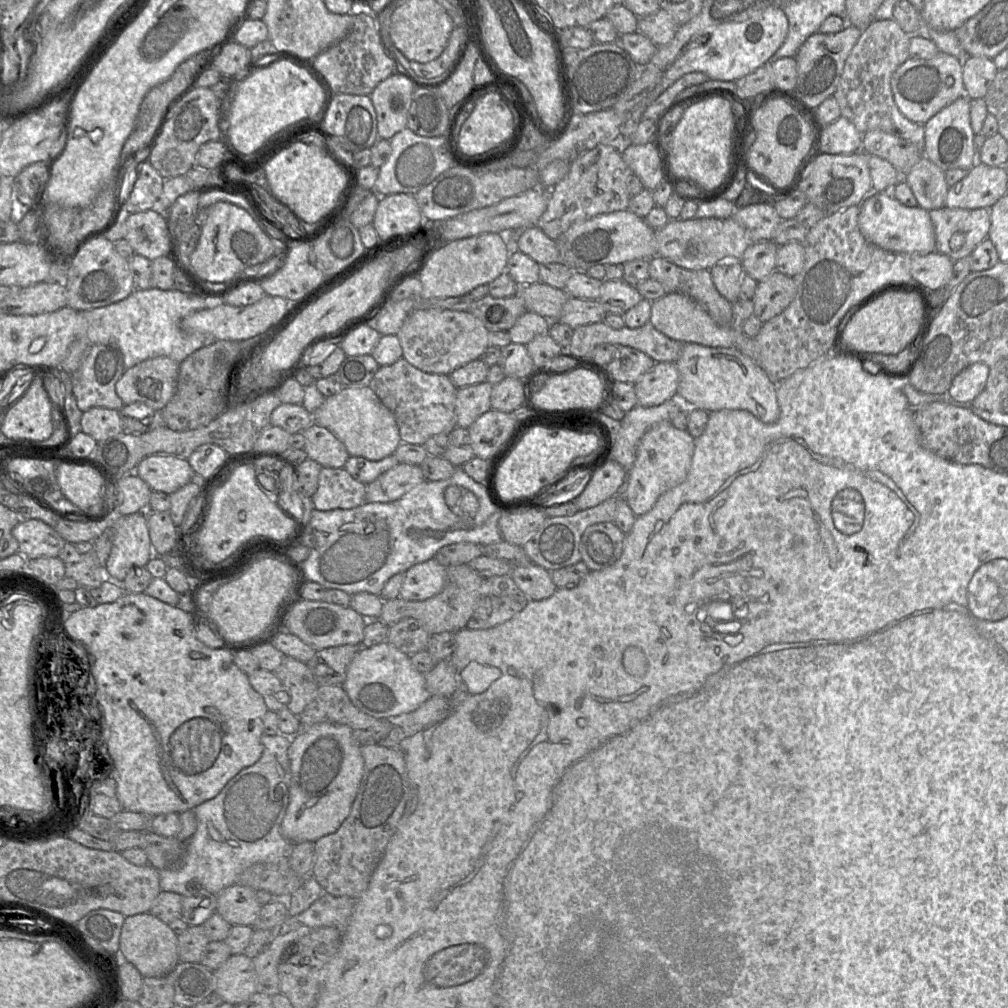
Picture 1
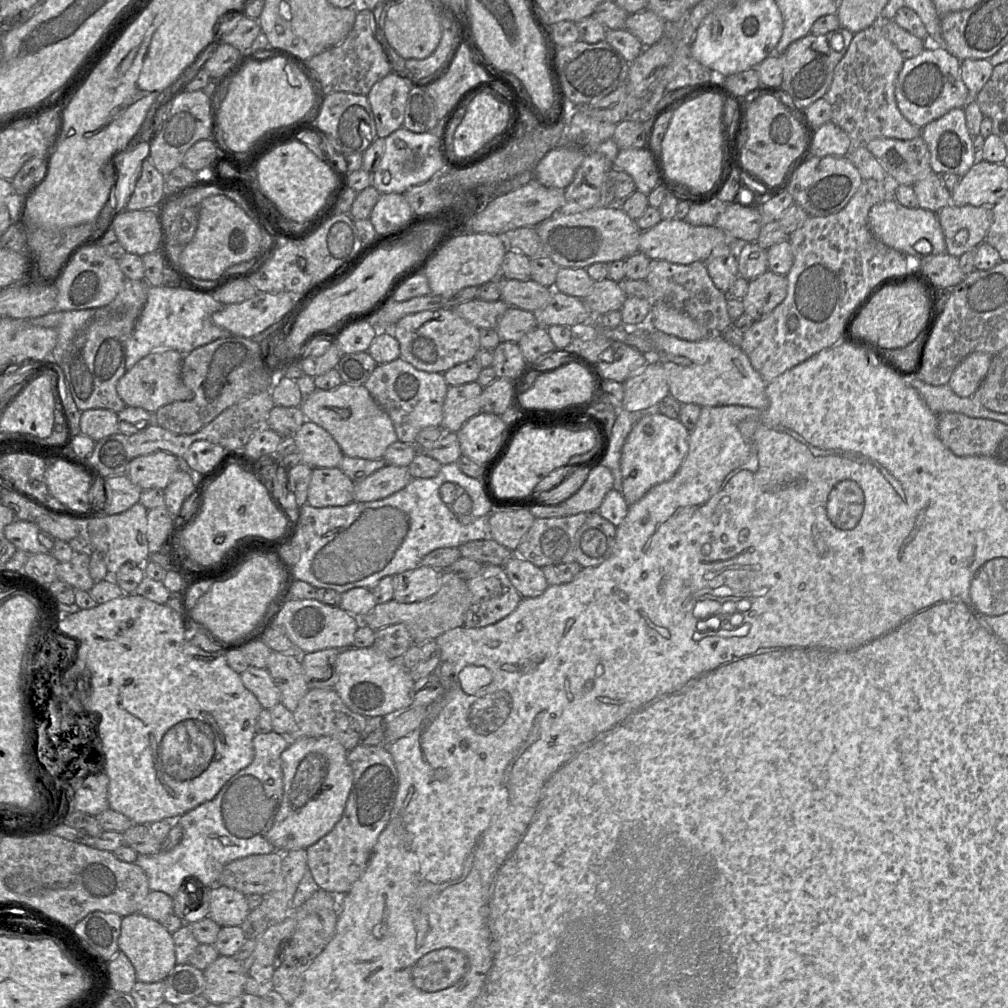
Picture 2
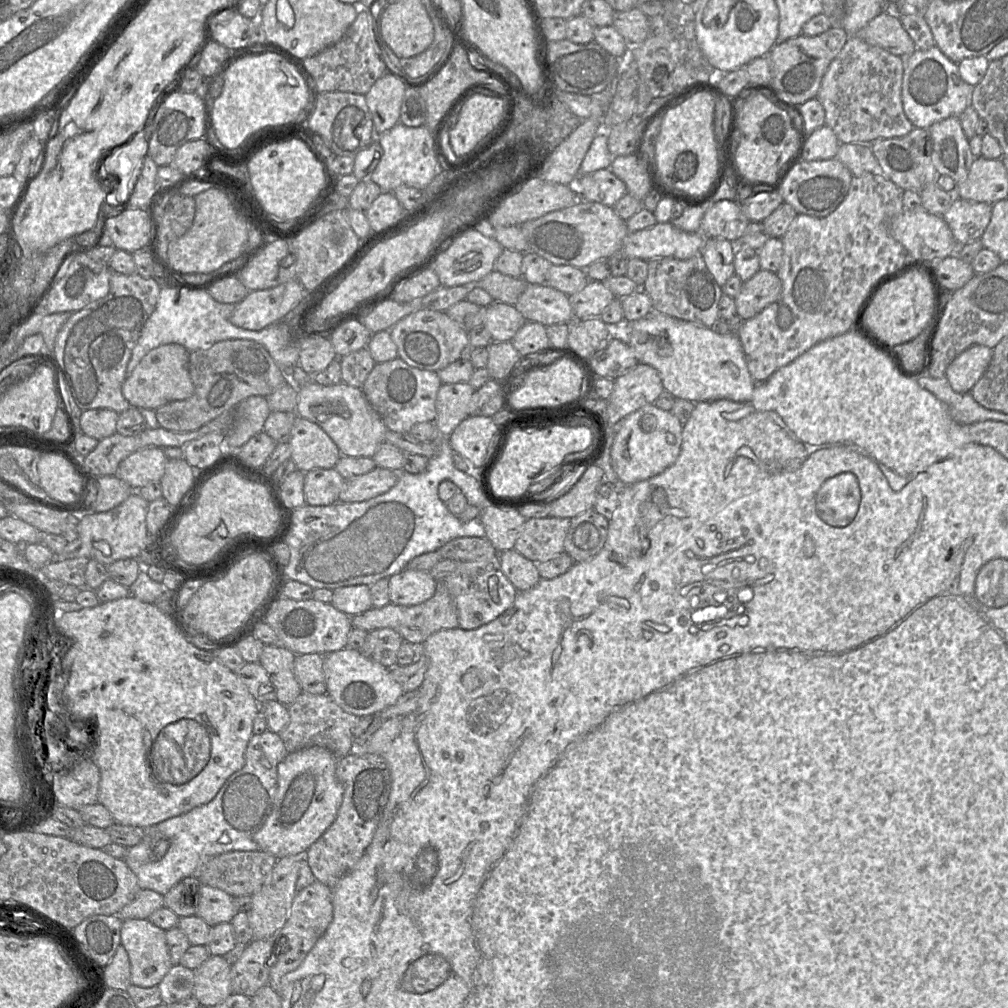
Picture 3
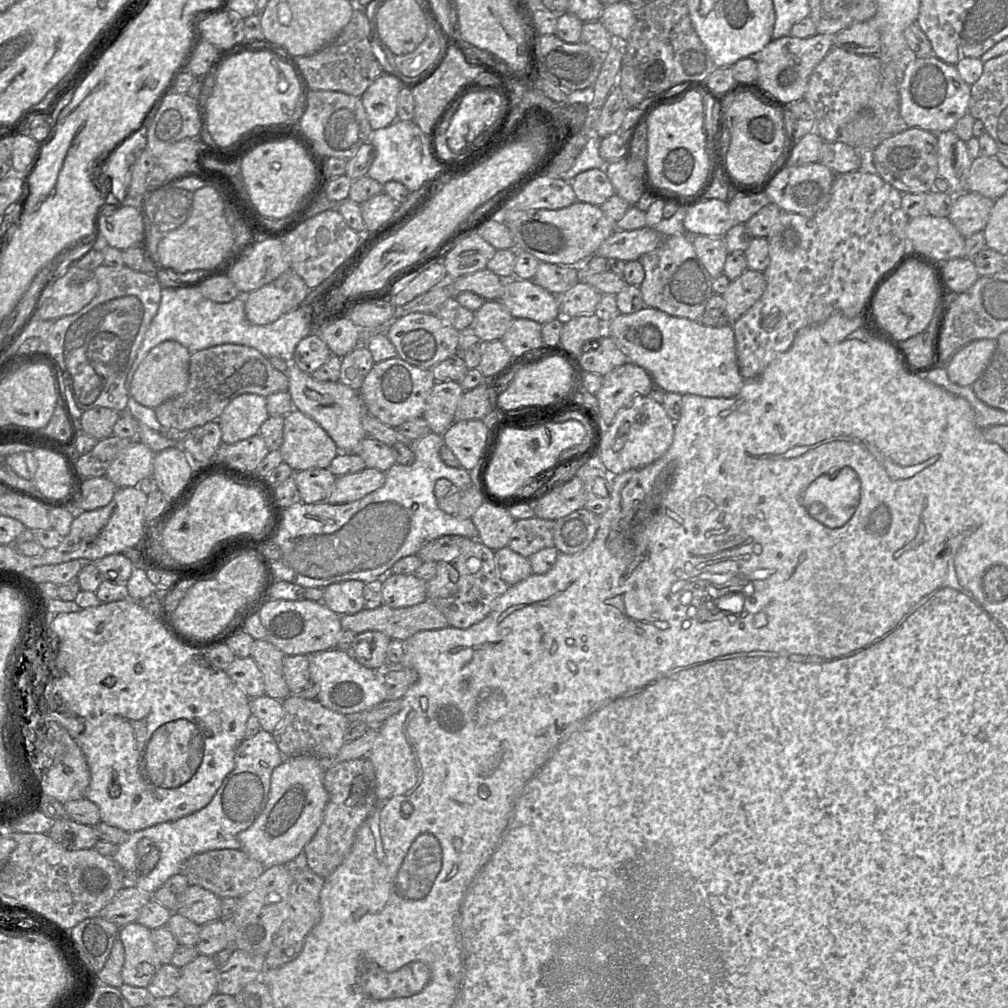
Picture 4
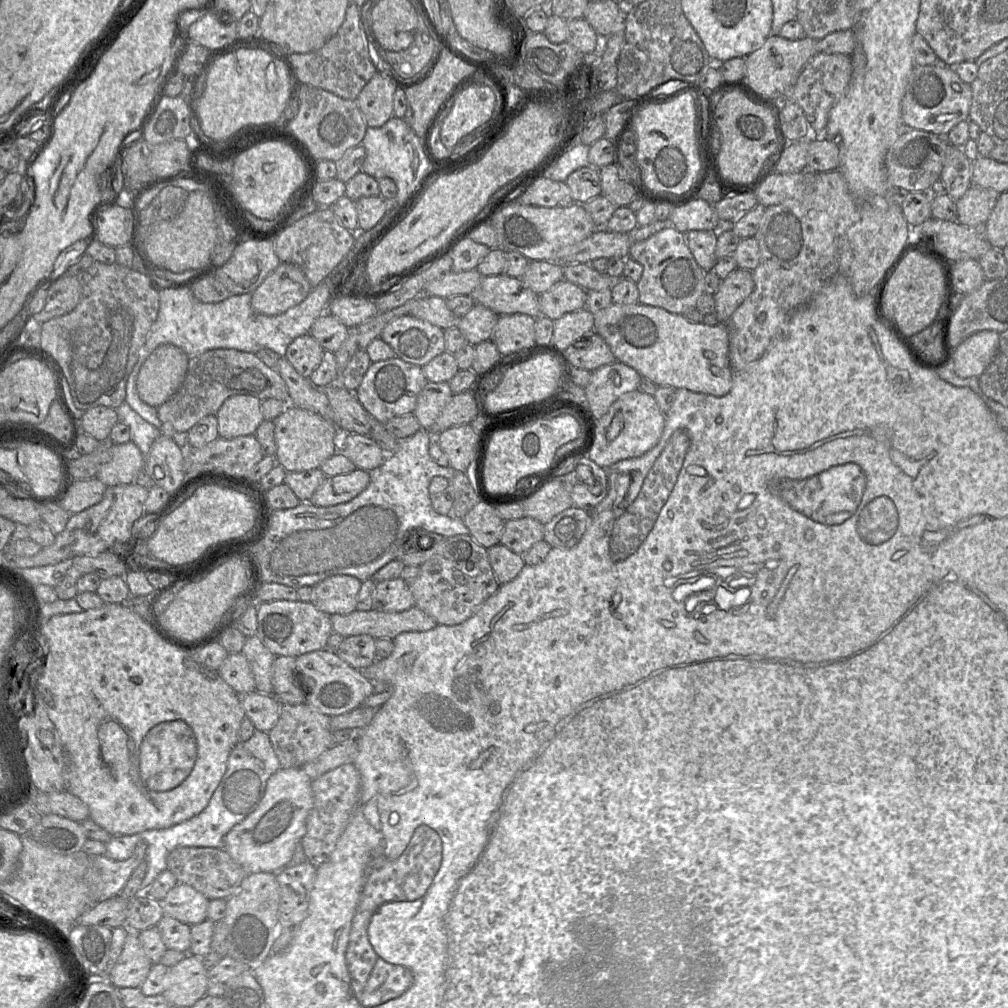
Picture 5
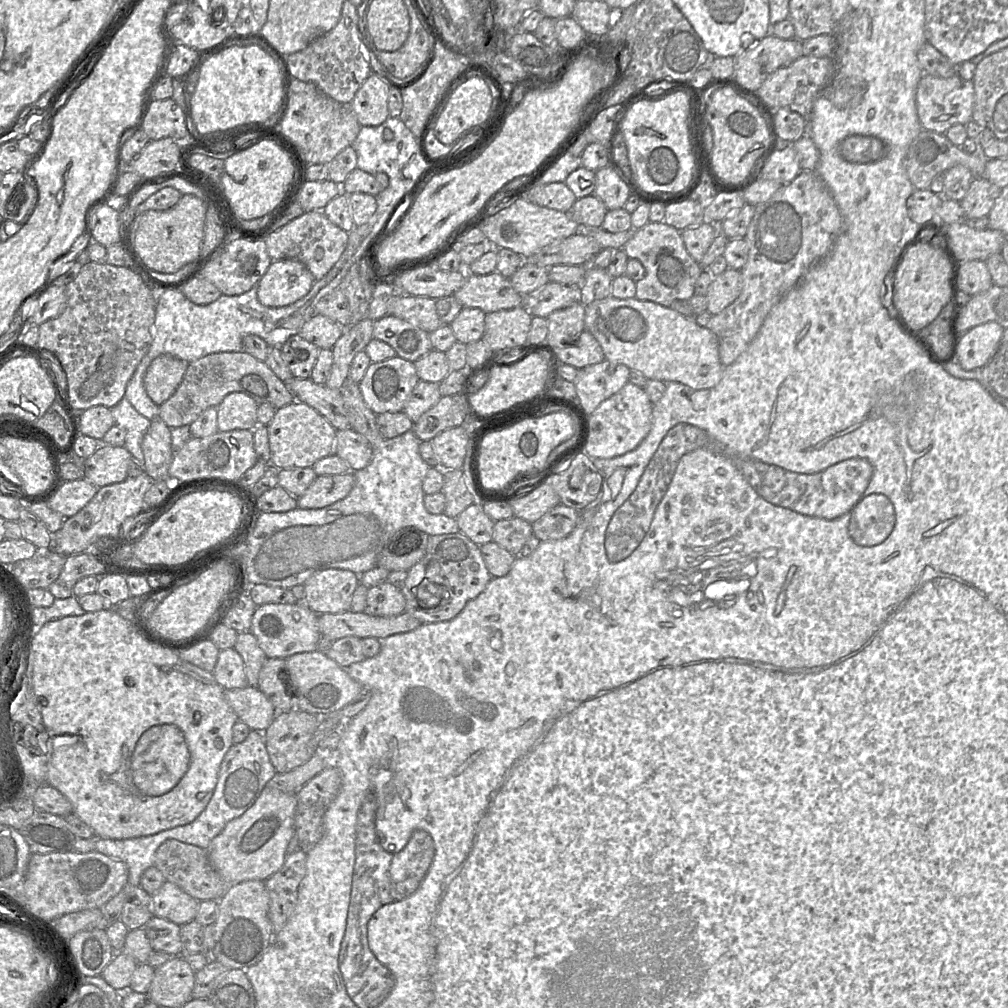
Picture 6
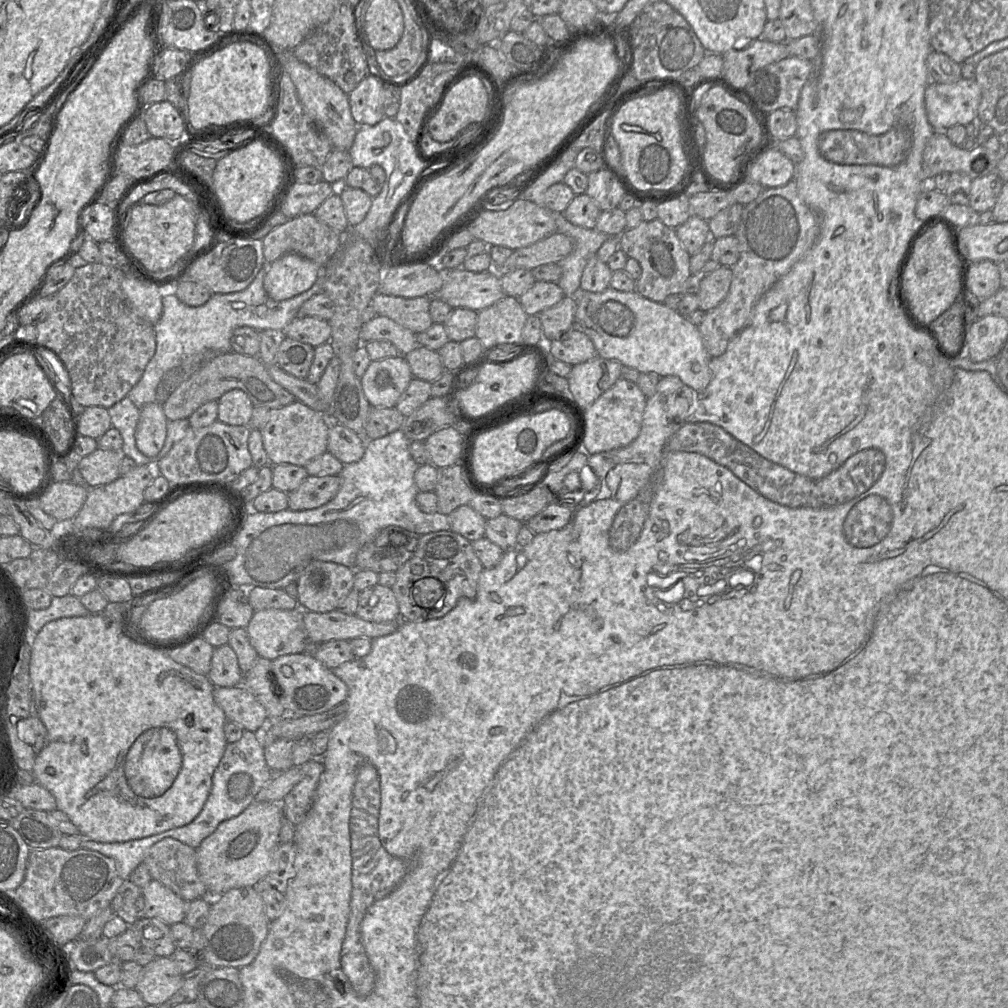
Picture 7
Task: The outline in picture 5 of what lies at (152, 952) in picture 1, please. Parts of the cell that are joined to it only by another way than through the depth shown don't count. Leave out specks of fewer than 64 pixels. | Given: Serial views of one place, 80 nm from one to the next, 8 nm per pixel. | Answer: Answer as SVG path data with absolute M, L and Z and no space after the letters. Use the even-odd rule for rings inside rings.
M129 931L122 952L110 971L110 983L116 988L140 988L152 967L151 960L139 943L137 932Z

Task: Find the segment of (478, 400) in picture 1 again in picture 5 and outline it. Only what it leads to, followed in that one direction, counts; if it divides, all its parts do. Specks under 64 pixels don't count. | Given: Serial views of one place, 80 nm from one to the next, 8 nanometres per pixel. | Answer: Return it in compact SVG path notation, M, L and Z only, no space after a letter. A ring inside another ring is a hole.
M427 382L417 397L413 415L422 429L431 430L435 420L450 402L454 393L448 382Z

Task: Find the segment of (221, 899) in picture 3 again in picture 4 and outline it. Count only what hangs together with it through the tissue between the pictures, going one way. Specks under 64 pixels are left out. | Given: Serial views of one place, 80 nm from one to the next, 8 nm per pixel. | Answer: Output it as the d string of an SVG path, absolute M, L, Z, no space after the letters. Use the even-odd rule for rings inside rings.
M190 885L184 894L184 900L177 913L199 926L220 920L221 899L209 890Z

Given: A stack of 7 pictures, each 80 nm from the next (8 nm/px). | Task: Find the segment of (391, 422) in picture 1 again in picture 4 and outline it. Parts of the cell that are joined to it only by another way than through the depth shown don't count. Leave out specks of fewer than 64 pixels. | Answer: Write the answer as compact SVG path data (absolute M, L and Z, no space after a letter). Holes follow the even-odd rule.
M290 363L284 374L289 381L288 392L294 409L315 420L334 440L340 452L356 453L361 441L367 436L362 423L368 409L359 391L342 384L340 381L318 382L293 363Z

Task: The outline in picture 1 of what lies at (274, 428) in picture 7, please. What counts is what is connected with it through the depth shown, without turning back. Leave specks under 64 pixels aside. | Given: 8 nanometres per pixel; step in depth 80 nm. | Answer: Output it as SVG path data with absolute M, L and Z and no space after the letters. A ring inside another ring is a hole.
M313 422L303 432L308 458L322 467L344 468L350 457L345 445L327 428Z

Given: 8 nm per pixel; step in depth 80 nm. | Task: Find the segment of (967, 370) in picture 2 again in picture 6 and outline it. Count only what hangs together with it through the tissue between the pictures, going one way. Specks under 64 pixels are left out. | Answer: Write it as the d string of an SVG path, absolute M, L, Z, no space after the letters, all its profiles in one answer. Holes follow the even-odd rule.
M995 322L975 326L960 336L956 361L964 370L985 366L995 354L1004 328Z

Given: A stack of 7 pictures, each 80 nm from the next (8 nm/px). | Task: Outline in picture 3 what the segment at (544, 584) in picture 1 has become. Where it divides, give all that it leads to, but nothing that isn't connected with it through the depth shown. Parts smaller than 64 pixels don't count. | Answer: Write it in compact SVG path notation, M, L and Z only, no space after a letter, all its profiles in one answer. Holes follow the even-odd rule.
M515 549L500 552L499 560L503 573L517 591L529 590L541 579L535 564Z

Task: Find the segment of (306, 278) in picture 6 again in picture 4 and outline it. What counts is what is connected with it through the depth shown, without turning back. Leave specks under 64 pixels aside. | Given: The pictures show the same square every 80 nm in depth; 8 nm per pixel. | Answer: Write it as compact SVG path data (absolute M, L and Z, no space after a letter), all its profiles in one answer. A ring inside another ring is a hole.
M292 269L244 296L245 314L254 325L270 324L302 305L309 295L304 280Z

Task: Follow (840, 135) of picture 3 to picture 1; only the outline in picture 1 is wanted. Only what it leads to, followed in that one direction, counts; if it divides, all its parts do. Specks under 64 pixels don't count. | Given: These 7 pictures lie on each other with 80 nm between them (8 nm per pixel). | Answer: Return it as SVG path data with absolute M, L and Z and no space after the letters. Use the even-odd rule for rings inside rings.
M892 18L874 20L862 30L860 38L845 61L843 72L833 97L839 104L841 116L850 120L862 134L869 130L899 136L923 150L924 124L906 118L897 107L891 91L891 77L909 55L910 35Z

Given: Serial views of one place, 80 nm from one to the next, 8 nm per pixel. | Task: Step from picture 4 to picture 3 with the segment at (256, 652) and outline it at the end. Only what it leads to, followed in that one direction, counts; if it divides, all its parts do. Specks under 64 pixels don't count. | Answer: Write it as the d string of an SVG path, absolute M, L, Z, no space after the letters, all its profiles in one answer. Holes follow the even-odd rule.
M265 645L260 664L267 671L280 703L288 707L302 693L294 674L296 654L281 645Z

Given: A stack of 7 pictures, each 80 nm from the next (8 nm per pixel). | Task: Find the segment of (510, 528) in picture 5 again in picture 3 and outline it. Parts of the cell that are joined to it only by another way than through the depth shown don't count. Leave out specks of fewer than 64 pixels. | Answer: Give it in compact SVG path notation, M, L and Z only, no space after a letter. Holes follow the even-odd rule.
M546 517L527 519L514 549L532 562L545 562L565 552L564 542L571 518Z

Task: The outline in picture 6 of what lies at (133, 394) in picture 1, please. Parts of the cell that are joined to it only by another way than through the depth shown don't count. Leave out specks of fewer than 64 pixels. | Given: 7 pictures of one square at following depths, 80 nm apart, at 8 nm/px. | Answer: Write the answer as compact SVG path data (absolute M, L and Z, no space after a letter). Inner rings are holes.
M169 354L156 357L144 375L144 387L150 399L158 406L178 388L188 367L188 362Z

